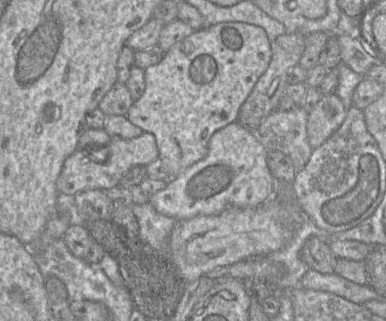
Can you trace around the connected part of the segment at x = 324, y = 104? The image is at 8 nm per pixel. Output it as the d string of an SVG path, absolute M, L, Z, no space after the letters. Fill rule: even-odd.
M336 93L323 95L308 113L307 138L314 150L324 144L342 125L347 108Z

